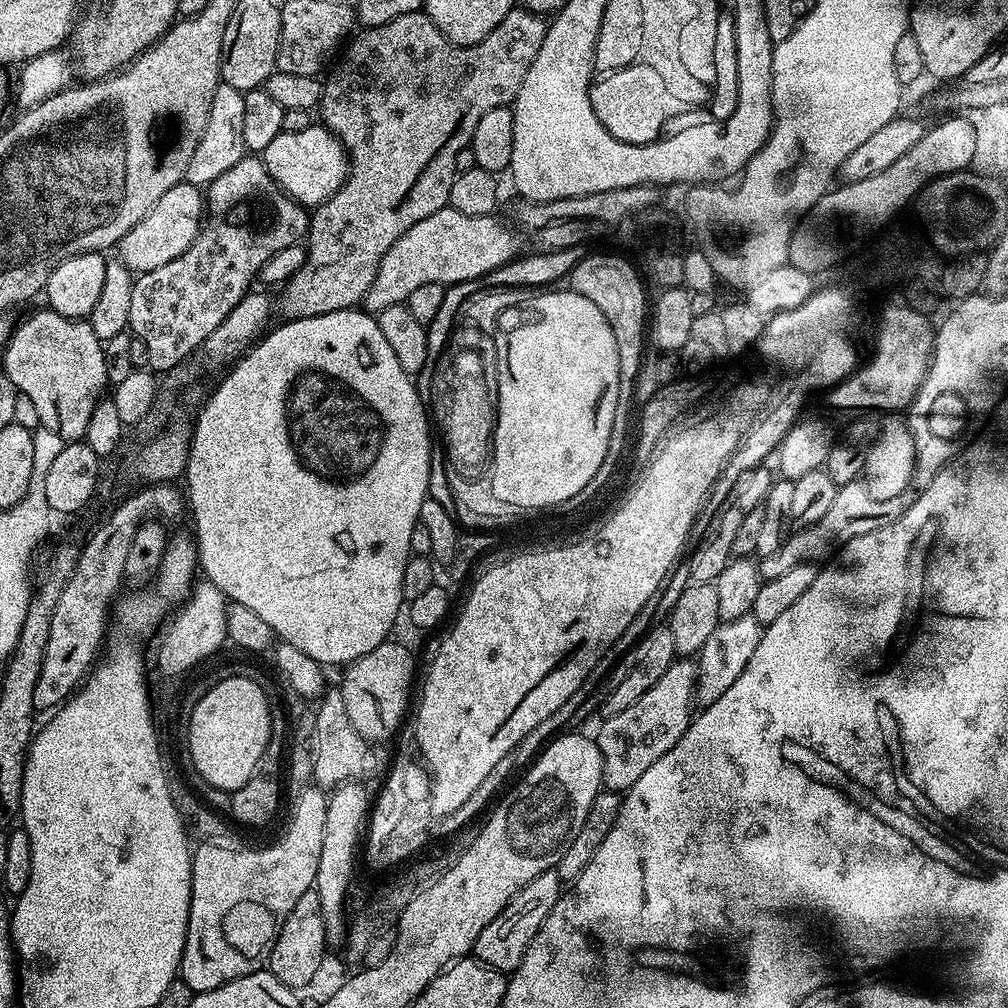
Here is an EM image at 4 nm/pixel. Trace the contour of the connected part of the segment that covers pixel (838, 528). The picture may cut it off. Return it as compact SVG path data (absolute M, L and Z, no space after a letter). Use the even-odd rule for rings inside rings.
M863 479L839 485L830 510L826 510L826 514L822 514L822 518L818 522L805 528L797 527L793 536L792 533L785 535L784 544L778 546L778 550L774 550L774 554L765 556L759 561L761 581L779 578L785 570L791 570L792 567L799 564L827 561L833 553L849 544L854 538L858 538L862 534L870 534L870 530L878 530L896 519L898 515L896 506L898 506L896 500L879 501L872 498Z

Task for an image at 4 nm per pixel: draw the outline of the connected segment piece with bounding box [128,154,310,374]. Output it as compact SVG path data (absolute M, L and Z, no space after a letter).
M245 155L243 160L239 160L230 170L226 170L226 174L214 178L214 182L207 185L206 188L206 219L203 221L198 238L190 246L190 250L186 250L186 254L174 258L174 262L166 262L166 266L158 266L158 270L139 273L133 279L128 328L135 339L146 342L146 350L150 353L148 368L153 373L166 374L171 368L187 360L194 349L202 346L202 342L206 342L206 338L210 338L210 334L214 334L214 330L218 330L218 326L222 326L222 322L226 322L226 314L230 314L230 310L234 310L234 306L238 306L238 302L242 302L242 298L248 295L250 289L257 283L262 266L266 266L266 262L270 262L270 258L274 258L274 254L278 254L278 250L286 250L286 246L299 244L307 237L309 223L309 209L296 201L293 196L287 196L278 186L278 182L274 182L274 178L266 170L263 159L257 158L255 155Z

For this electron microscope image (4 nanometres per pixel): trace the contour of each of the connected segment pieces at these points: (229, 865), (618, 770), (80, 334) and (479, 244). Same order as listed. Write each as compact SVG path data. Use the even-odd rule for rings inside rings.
M311 786L296 800L288 833L269 848L223 848L220 842L204 842L192 853L192 893L186 946L179 979L194 993L209 992L234 978L259 972L267 965L274 942L298 898L313 891L318 874L318 854L322 854L322 834L326 830L328 796L325 789Z
M677 658L672 665L634 702L634 706L626 706L618 714L607 717L600 728L600 733L595 733L596 745L602 754L603 787L610 792L625 793L666 750L670 750L686 734L689 724L694 719L692 704L696 700L696 682L698 679L698 664L692 658Z
M51 310L43 311L36 312L33 316L26 317L21 324L15 325L6 350L2 353L2 371L8 375L10 382L14 382L19 395L34 402L40 427L54 430L54 434L66 442L80 442L84 440L86 426L90 426L90 414L94 414L94 406L105 395L104 388L109 387L104 345L88 325L87 319L71 320Z
M450 206L438 210L438 214L430 214L430 218L422 218L422 222L410 226L410 230L390 246L386 258L382 258L378 274L364 295L363 307L375 314L386 310L386 306L405 303L410 294L414 294L418 286L426 286L426 282L447 286L467 280L479 281L502 265L511 264L521 255L521 237L496 219L495 215L462 214L462 210Z

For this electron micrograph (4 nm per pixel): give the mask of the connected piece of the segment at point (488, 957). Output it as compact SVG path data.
M556 871L538 874L538 878L534 878L525 888L518 890L518 894L514 894L514 898L510 898L510 902L502 910L502 914L498 914L498 918L494 918L494 922L490 922L490 926L486 926L486 930L482 930L482 934L478 934L471 955L488 968L505 974L515 972L516 967L522 962L534 934L538 934L542 922L546 922L550 910L554 910L561 895L562 881Z

